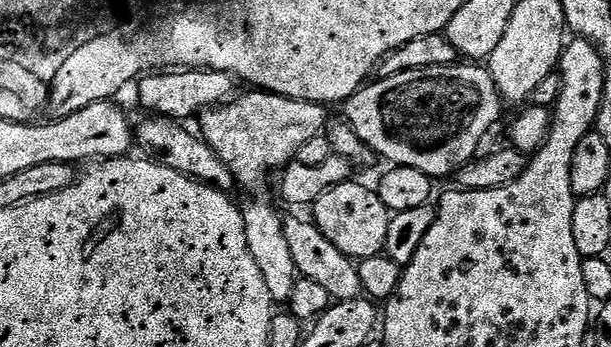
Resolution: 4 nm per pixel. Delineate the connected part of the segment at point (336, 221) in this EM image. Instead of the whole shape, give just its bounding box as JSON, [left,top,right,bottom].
[312,182,392,261]

